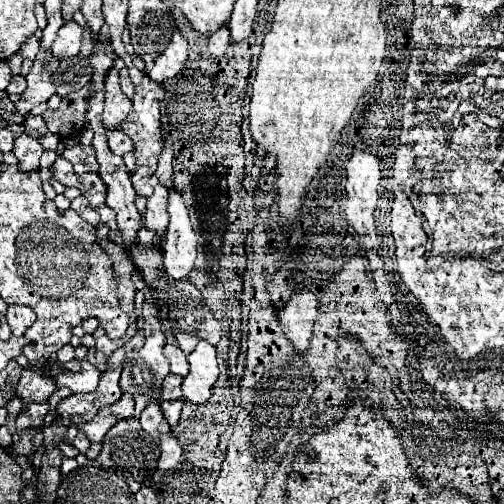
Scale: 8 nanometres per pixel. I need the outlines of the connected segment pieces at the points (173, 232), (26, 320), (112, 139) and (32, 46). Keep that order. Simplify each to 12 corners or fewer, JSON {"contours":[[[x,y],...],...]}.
{"contours":[[[169,188],[169,230],[163,264],[185,278],[197,256],[197,236],[177,188]],[[11,304],[7,322],[13,336],[23,332],[35,322],[29,306]],[[117,128],[107,130],[109,148],[123,156],[133,150],[133,142]],[[31,38],[21,46],[23,58],[35,60],[39,52],[39,38]]]}

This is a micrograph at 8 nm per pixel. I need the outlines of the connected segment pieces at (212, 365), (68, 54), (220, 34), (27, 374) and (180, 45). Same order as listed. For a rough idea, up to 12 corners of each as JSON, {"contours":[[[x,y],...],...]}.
{"contours":[[[217,346],[191,352],[183,378],[185,406],[209,406],[221,374]],[[65,22],[53,42],[53,56],[73,58],[81,50],[83,30]],[[227,26],[209,36],[211,56],[225,54],[229,44]],[[23,368],[17,396],[23,408],[45,402],[55,382],[31,368]],[[175,32],[149,66],[155,82],[169,80],[187,62],[187,40]]]}

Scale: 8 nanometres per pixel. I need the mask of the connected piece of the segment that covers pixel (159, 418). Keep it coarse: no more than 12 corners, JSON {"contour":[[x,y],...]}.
{"contour":[[159,402],[147,404],[139,422],[147,434],[159,440],[169,432]]}

